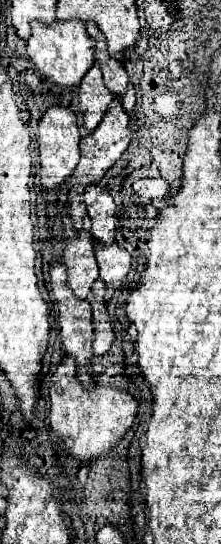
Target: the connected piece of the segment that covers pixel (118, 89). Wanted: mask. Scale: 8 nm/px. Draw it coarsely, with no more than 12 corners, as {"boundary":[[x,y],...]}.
{"boundary":[[93,22],[87,34],[97,42],[95,62],[107,90],[121,98],[133,118],[135,90],[123,64],[107,54],[105,36]]}

